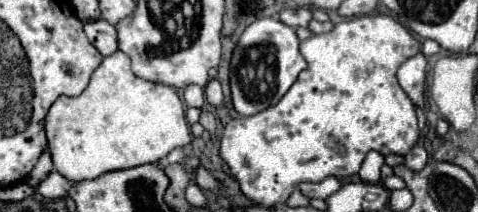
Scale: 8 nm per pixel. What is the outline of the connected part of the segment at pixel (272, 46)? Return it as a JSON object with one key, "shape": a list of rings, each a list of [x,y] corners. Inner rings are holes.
{"shape":[[[259,18],[251,26],[247,26],[247,30],[241,34],[241,38],[233,50],[233,58],[231,58],[233,106],[241,116],[253,116],[269,106],[275,106],[283,98],[283,94],[287,94],[287,90],[297,82],[299,74],[307,68],[307,62],[299,52],[299,44],[301,42],[299,42],[295,30],[287,24],[283,24],[279,18]]]}

